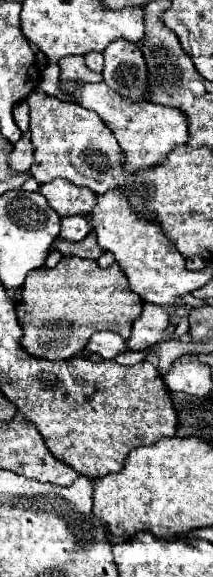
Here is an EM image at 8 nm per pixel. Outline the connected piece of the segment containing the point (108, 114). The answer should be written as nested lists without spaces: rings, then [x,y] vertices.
[[[105,82],[99,84],[83,84],[71,94],[73,102],[83,108],[95,110],[101,120],[113,130],[123,154],[125,154],[125,170],[137,172],[141,168],[155,166],[163,162],[163,158],[179,144],[187,142],[189,122],[185,122],[185,114],[173,110],[171,106],[157,106],[153,102],[131,102],[121,98],[115,90],[111,90]]]

